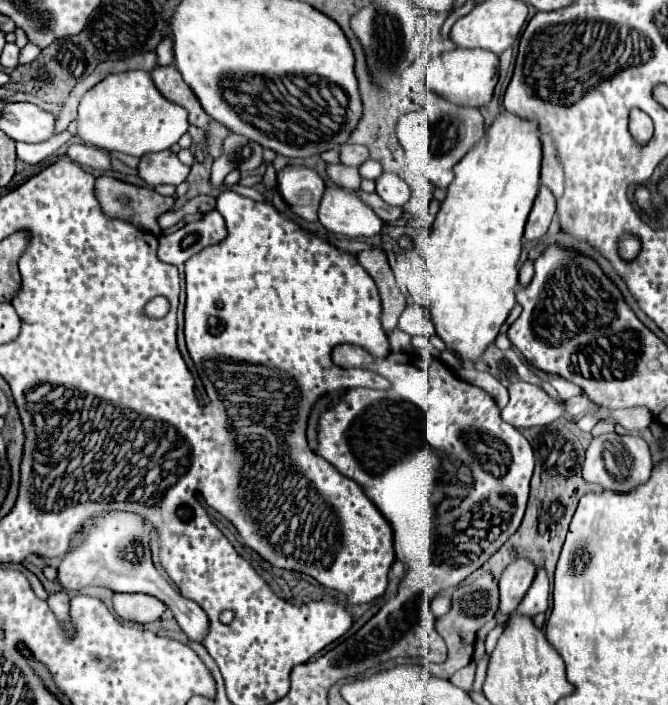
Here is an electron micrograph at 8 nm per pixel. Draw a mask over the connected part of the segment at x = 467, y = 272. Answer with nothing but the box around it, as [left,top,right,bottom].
[419,110,541,364]

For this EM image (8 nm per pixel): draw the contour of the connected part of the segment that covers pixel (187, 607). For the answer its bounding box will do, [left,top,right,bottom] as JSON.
[47,512,209,642]

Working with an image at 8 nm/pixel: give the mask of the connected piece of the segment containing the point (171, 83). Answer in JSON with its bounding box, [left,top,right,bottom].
[151,66,211,126]

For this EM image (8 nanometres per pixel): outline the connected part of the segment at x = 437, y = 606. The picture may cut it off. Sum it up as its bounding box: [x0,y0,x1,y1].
[431,592,451,618]

